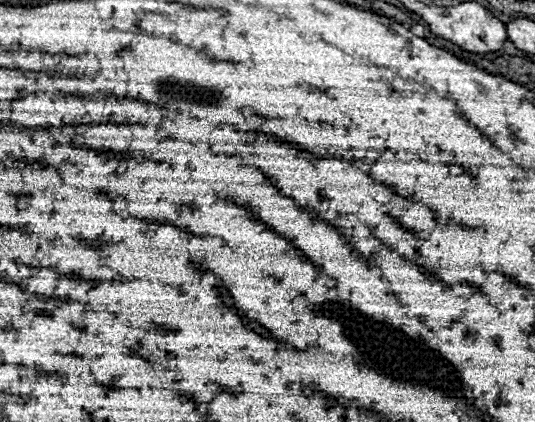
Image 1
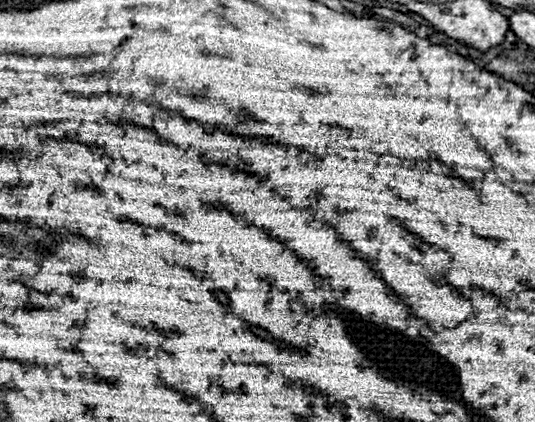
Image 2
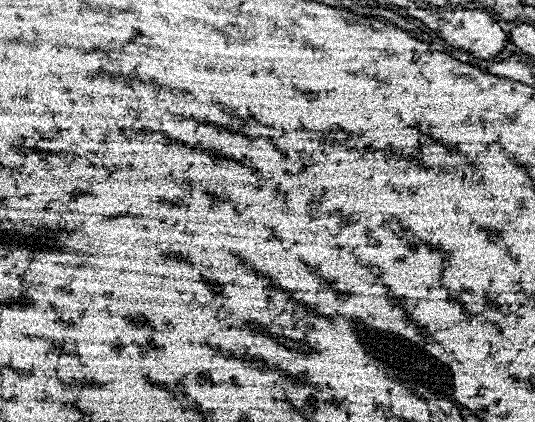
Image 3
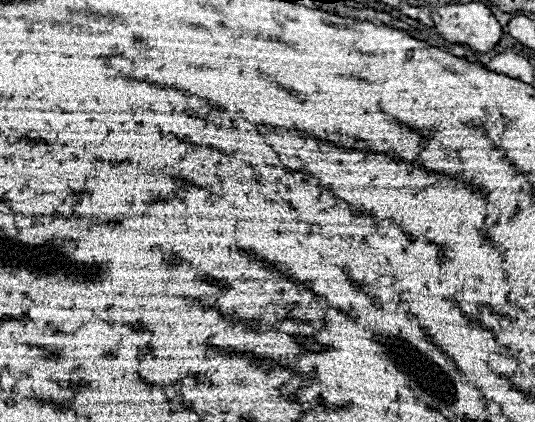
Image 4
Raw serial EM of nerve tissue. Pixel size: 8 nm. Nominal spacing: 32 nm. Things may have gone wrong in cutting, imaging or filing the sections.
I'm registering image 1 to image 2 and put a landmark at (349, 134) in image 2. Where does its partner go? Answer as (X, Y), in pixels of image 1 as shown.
(346, 132)

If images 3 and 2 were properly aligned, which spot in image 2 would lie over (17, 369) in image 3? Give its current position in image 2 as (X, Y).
(19, 361)

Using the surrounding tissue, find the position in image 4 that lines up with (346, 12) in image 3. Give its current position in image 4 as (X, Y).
(333, 17)

